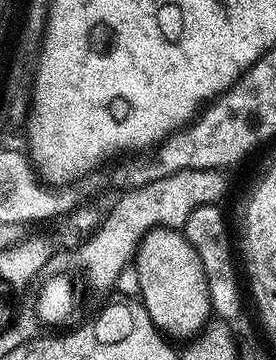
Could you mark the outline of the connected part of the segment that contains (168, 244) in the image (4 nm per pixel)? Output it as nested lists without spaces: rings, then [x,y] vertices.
[[[164,226],[148,229],[135,249],[135,265],[136,283],[140,286],[140,299],[148,310],[147,318],[161,332],[192,335],[204,329],[213,314],[212,302],[200,258],[183,230]]]

